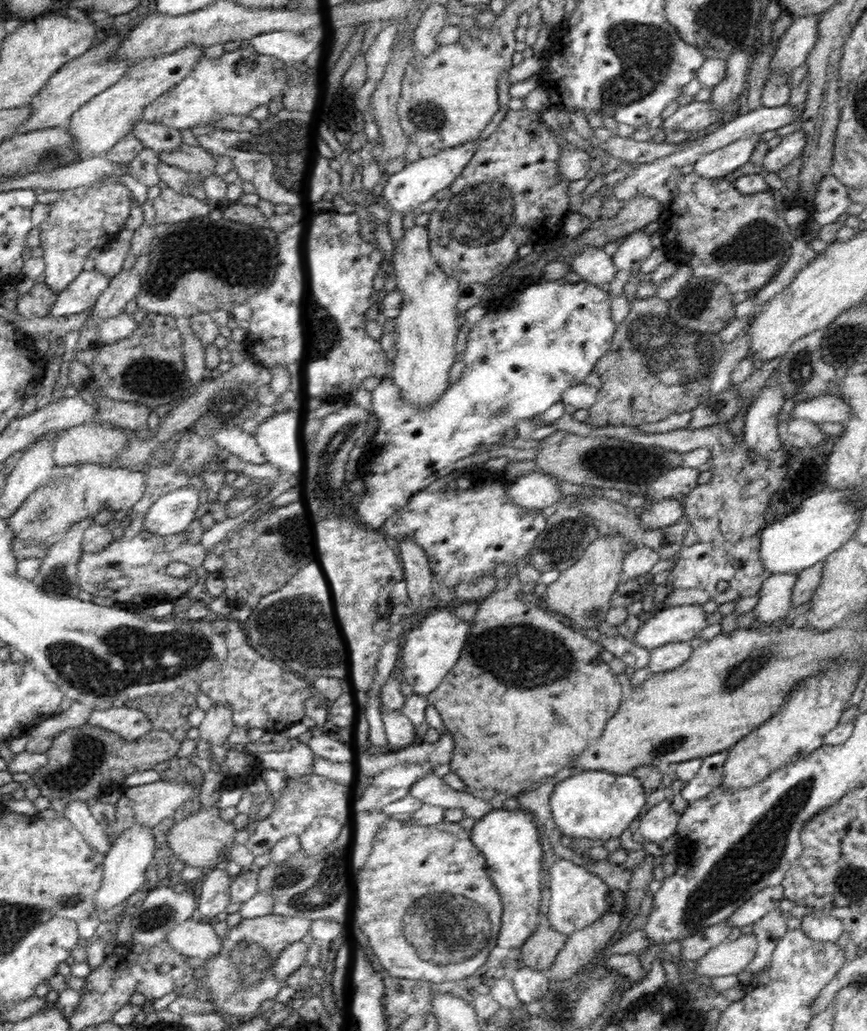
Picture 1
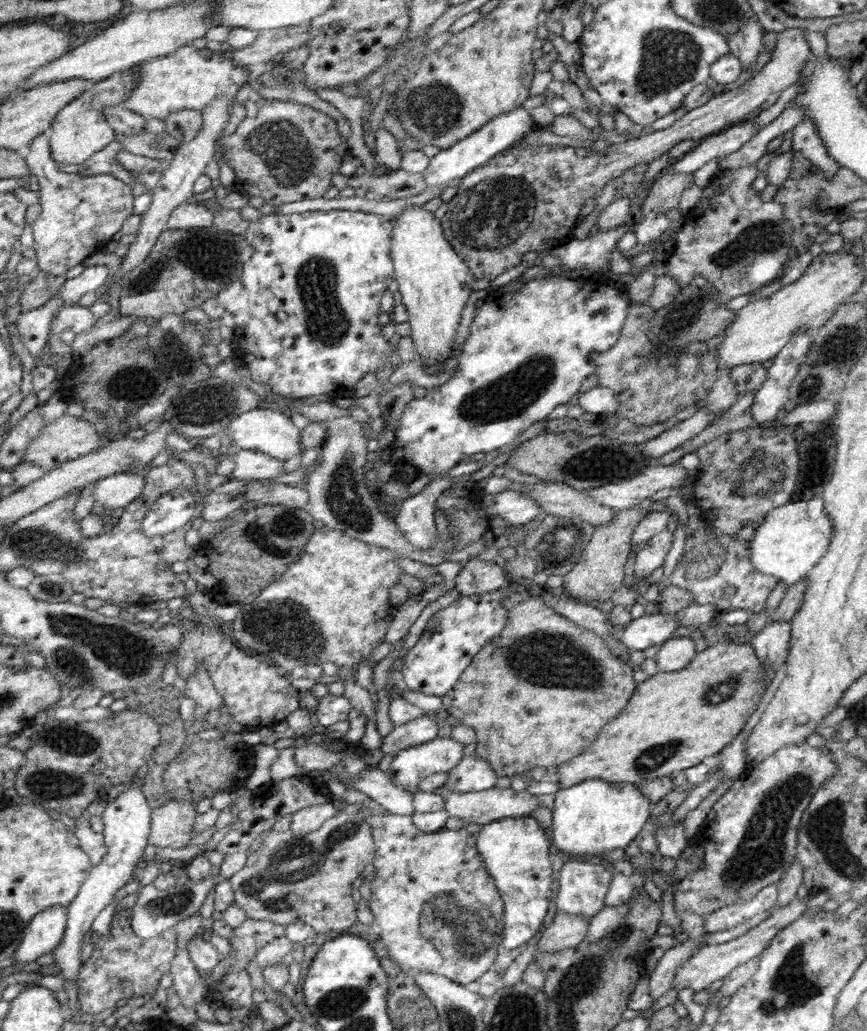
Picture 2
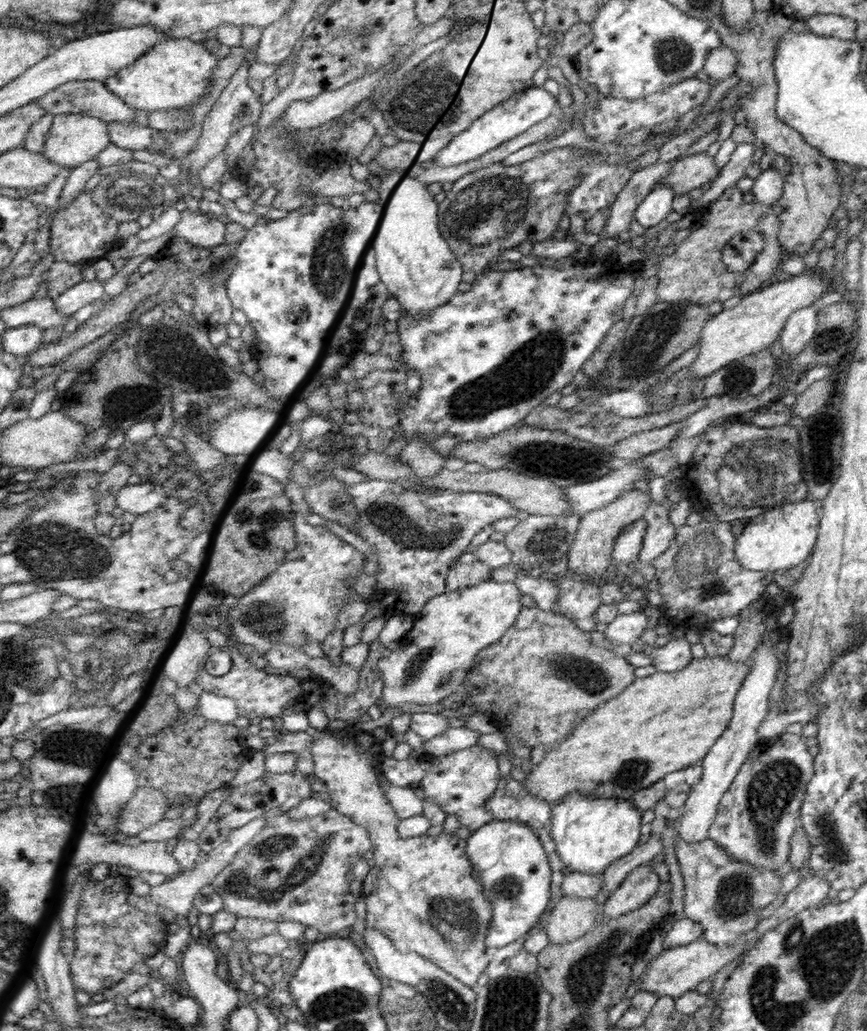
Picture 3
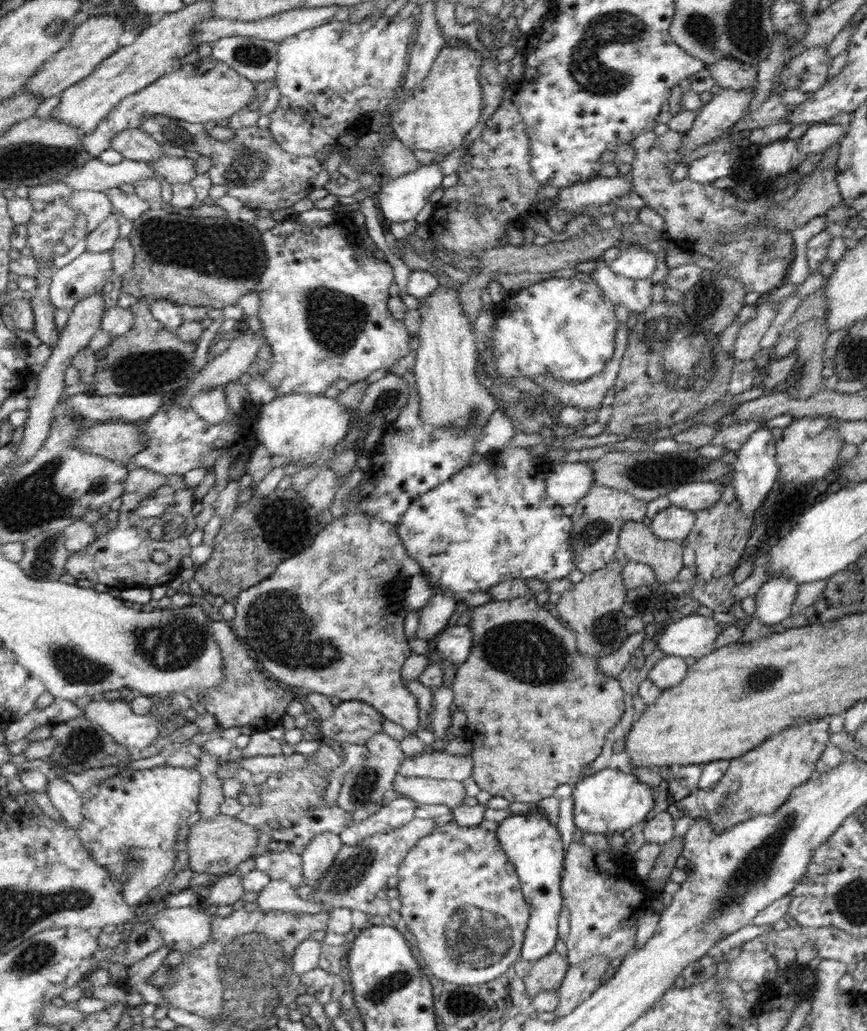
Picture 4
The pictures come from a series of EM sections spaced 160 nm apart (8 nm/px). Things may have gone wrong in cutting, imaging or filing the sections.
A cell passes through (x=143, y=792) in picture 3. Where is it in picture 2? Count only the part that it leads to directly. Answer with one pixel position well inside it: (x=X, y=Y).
(x=173, y=825)

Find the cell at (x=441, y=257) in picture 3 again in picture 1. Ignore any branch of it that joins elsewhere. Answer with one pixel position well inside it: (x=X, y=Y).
(x=427, y=325)

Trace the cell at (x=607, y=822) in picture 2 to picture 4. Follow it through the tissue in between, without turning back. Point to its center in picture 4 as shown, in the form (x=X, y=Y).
(x=612, y=802)

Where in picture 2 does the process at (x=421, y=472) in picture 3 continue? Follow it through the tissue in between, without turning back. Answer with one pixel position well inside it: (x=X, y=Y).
(x=417, y=519)

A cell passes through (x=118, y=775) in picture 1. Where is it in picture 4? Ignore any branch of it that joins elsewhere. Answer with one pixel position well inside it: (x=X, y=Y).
(x=81, y=745)

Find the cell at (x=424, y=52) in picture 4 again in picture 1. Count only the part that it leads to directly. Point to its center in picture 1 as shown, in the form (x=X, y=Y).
(x=434, y=20)

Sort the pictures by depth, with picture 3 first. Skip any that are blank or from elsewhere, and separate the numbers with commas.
3, 2, 1, 4

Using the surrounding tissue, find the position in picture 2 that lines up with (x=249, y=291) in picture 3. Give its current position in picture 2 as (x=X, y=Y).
(x=239, y=286)

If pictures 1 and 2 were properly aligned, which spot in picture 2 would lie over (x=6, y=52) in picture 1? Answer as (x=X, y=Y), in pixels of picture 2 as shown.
(x=0, y=52)

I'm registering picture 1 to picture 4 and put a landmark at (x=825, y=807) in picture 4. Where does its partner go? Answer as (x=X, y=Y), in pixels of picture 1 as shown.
(x=833, y=791)

